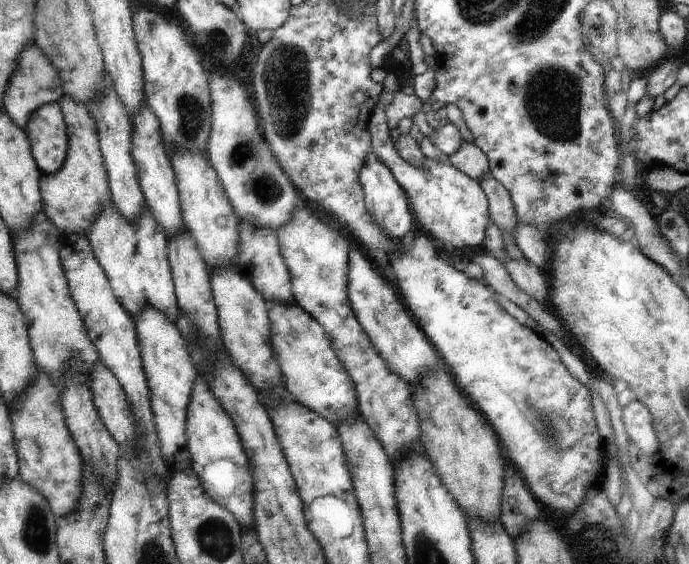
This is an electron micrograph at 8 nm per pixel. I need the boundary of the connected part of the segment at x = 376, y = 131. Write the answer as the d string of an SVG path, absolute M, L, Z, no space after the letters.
M376 104L369 118L369 132L372 134L372 148L377 157L387 165L390 172L401 183L402 188L409 193L413 201L414 212L417 212L419 224L428 235L439 241L454 246L456 250L468 248L478 249L484 242L484 232L490 222L486 194L473 177L469 177L461 169L456 168L450 161L435 161L424 159L421 167L411 165L401 157L396 144L389 136L389 126L385 118L385 106Z

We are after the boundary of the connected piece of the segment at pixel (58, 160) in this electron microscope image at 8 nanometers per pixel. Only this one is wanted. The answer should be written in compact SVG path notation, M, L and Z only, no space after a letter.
M61 103L40 107L29 120L28 129L33 151L44 174L61 171L69 159L71 147L69 124Z

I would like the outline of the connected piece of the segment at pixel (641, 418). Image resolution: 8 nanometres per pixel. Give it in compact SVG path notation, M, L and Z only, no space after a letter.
M632 402L628 408L623 407L623 422L625 429L628 430L629 438L638 442L636 446L640 446L640 450L654 452L658 448L654 418L644 404Z

